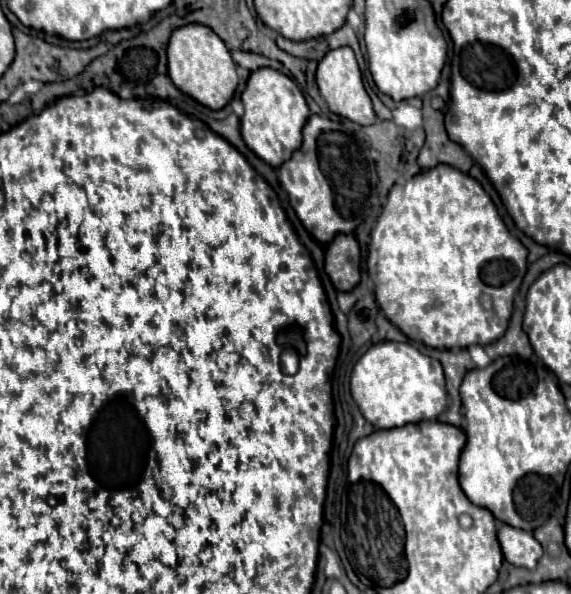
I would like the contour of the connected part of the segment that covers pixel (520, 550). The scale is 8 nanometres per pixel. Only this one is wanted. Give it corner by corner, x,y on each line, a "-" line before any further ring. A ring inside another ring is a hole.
502,524
502,528
498,530
498,542
502,546
504,558
518,568
534,570
542,556
542,546
530,532
508,524

